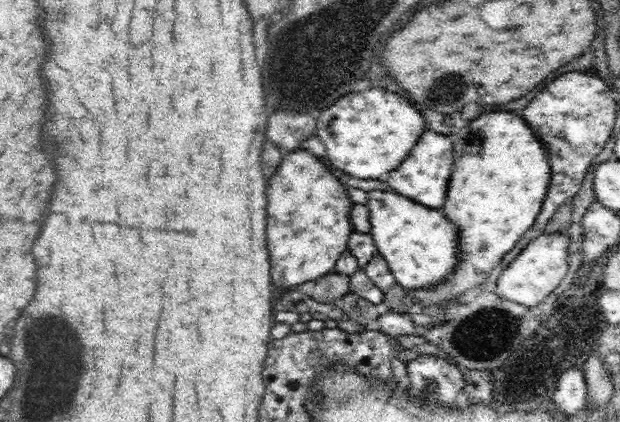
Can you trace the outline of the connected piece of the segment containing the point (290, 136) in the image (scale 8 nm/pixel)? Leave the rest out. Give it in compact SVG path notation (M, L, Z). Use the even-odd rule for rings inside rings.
M270 111L265 136L284 152L300 147L302 141L316 134L317 117L301 111Z

